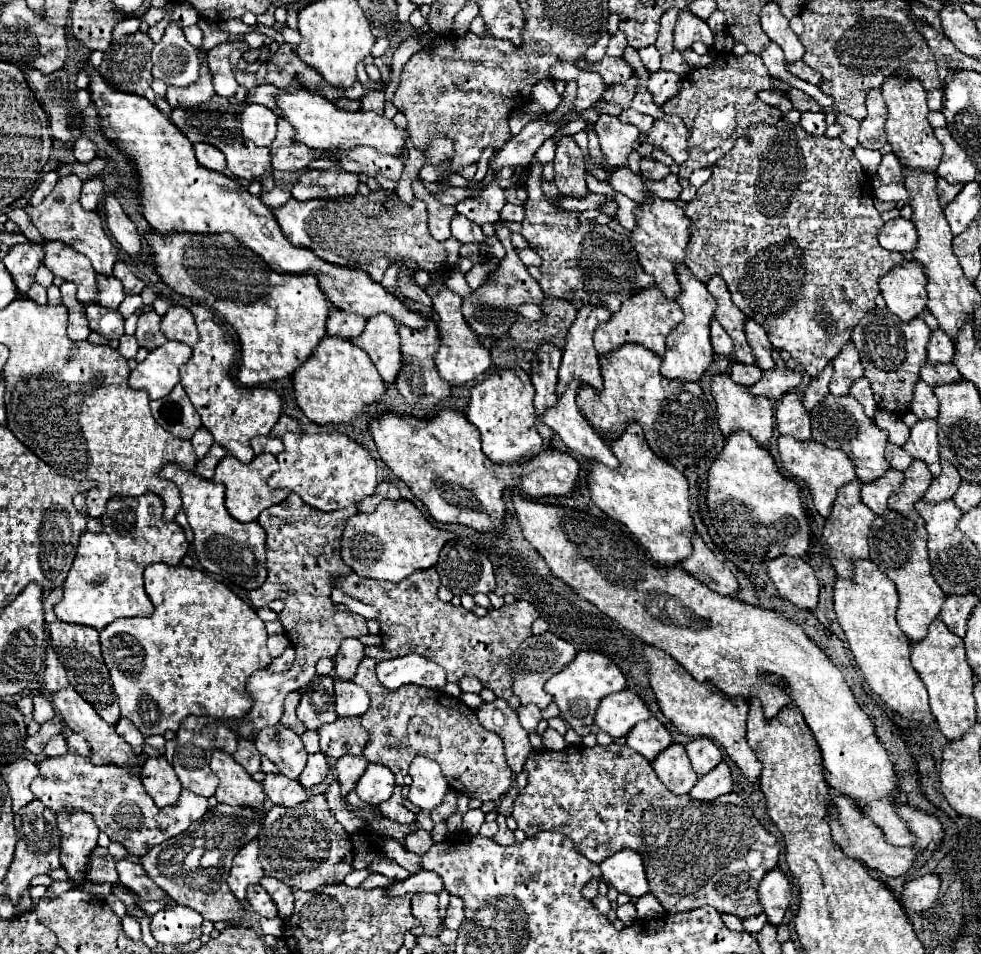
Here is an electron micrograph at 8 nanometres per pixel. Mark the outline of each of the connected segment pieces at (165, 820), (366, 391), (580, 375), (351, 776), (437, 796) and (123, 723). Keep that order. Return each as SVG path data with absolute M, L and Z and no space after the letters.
M73 753L43 759L39 763L39 775L31 783L31 791L39 801L43 801L45 807L55 813L63 809L81 809L91 813L99 829L105 831L113 841L123 843L133 855L143 855L165 839L183 833L207 811L207 799L185 789L181 791L175 805L159 809L151 795L143 789L139 777L129 775L115 765L91 765L89 757Z
M327 335L307 361L301 371L293 373L293 389L301 411L317 425L351 423L365 407L377 405L387 397L387 383L375 371L373 361L351 341Z
M585 305L577 311L577 319L573 321L573 325L569 327L567 333L567 345L563 349L563 359L561 359L561 367L559 367L559 383L557 383L557 395L563 395L565 387L569 385L569 381L577 379L581 385L589 385L595 391L603 389L603 377L601 377L601 367L599 367L599 357L597 351L593 349L593 333L595 327L599 327L601 323L607 323L609 319L609 311L605 307L591 307Z
M345 755L337 761L335 769L339 775L339 785L341 785L341 795L347 795L355 783L359 781L359 777L365 773L369 761L363 755Z
M415 755L409 767L409 775L413 779L409 787L409 801L425 811L435 809L449 789L445 777L441 775L439 763L433 763L433 759L423 755Z
M119 717L117 725L115 725L115 731L133 747L135 753L141 753L141 747L143 747L143 735L137 731L137 727L133 727L133 723L129 723L129 719L125 717Z

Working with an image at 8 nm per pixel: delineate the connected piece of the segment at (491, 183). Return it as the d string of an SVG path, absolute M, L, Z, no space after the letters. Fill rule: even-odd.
M487 171L485 179L477 185L475 195L457 203L457 211L465 215L469 221L477 225L485 225L499 221L499 213L503 205L505 205L505 191L497 187L493 173Z

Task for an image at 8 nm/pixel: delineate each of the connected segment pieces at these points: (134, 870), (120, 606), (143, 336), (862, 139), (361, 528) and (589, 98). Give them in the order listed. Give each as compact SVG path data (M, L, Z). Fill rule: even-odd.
M119 859L117 873L119 873L119 881L131 891L135 891L137 895L141 895L141 899L145 901L165 899L165 893L145 875L145 871L137 863L131 863L129 859Z
M143 493L139 497L115 495L107 503L107 511L101 517L103 531L99 535L85 531L79 539L75 561L63 585L63 591L65 591L63 599L55 605L57 619L65 623L79 623L79 625L103 629L105 625L109 625L111 621L119 617L149 617L153 613L153 603L143 589L145 567L151 563L179 565L189 547L183 529L175 521L169 521L169 523L163 521L163 507L165 507L163 499L155 493Z
M149 311L149 313L143 313L139 317L139 323L137 323L137 343L139 347L145 347L145 349L157 349L165 343L165 335L161 331L161 315L157 315L155 311Z
M871 89L867 93L867 117L861 121L859 127L859 145L865 149L881 149L885 139L885 119L887 119L887 107L883 103L881 91Z
M385 499L373 513L359 511L357 515L349 517L341 537L341 557L359 577L397 583L417 569L433 567L441 547L453 537L455 533L433 527L411 501Z
M581 71L577 85L579 85L579 89L577 89L575 111L579 111L579 113L587 111L603 95L603 91L609 87L603 79L593 75L593 71Z

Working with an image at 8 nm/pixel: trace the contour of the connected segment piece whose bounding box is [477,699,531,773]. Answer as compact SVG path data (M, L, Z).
M495 699L493 703L485 703L477 709L479 723L501 735L503 747L505 747L505 759L513 773L521 773L529 753L529 733L521 727L517 713L507 705L505 699Z

